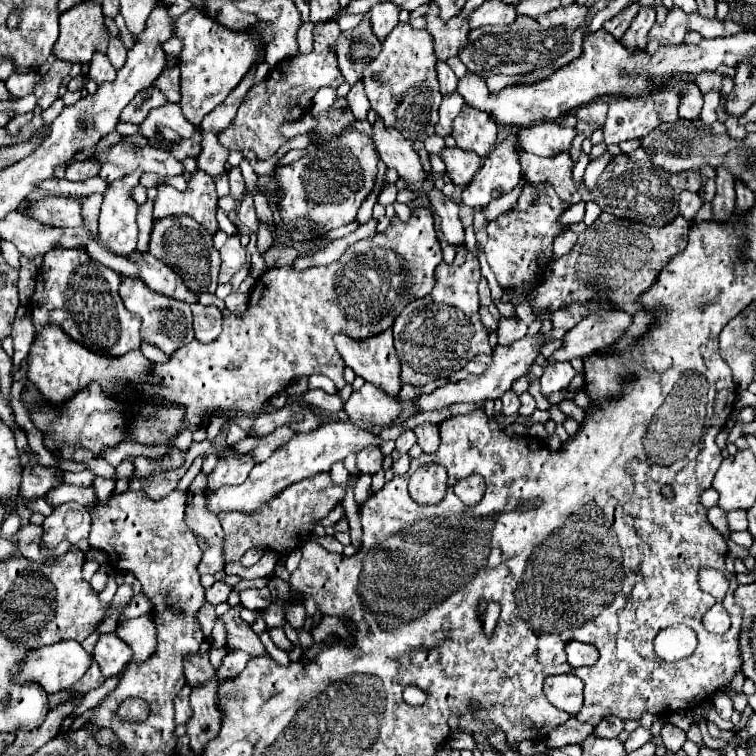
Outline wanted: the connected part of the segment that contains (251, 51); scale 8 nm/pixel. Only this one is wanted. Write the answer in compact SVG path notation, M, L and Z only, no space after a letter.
M191 7L177 21L177 37L183 41L183 51L179 55L181 69L181 111L185 119L199 125L205 115L219 107L233 87L243 79L243 75L257 61L259 35L255 31L229 31L209 19L199 7Z

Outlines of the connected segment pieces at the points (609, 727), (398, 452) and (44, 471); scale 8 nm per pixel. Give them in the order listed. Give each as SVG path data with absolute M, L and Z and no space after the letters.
M603 717L599 725L595 725L593 735L597 737L617 737L623 731L623 721L619 717Z
M405 431L405 433L401 433L399 439L397 439L397 447L395 447L395 451L391 453L393 459L399 459L399 457L401 457L403 453L407 453L415 443L417 443L417 435L415 435L413 431Z
M31 467L31 469L23 469L21 471L21 487L19 487L19 495L27 497L27 499L35 499L35 497L45 497L45 493L51 487L59 485L59 477L61 471L59 469L51 469L51 467Z

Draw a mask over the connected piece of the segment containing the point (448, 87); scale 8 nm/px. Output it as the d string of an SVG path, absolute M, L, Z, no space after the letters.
M443 61L437 63L437 79L439 79L439 85L441 85L441 93L443 93L443 95L449 95L449 93L455 93L455 91L457 91L459 79L457 79L457 75L449 69L449 65L443 63Z

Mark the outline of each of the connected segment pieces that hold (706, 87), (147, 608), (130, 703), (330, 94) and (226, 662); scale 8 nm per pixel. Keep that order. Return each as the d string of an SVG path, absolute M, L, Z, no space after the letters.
M721 65L717 67L715 71L701 71L697 73L697 83L699 83L699 89L703 93L709 93L709 91L717 91L721 93L721 87L723 87L723 79L729 77L733 79L735 77L735 67L729 67L729 65Z
M137 593L123 609L119 619L135 619L141 615L151 615L153 613L153 605L149 603L149 599L145 599L145 593Z
M129 697L117 707L115 717L123 719L123 721L145 721L149 717L149 705L145 705L143 699Z
M321 89L321 91L317 91L317 93L315 93L315 97L313 97L311 115L313 115L313 117L317 117L321 111L327 111L327 109L333 105L333 101L335 101L335 99L337 99L335 89Z
M233 651L229 653L227 657L223 657L223 663L219 667L219 677L221 679L229 679L229 677L235 677L241 669L245 669L249 661L249 655L245 655L243 651Z

